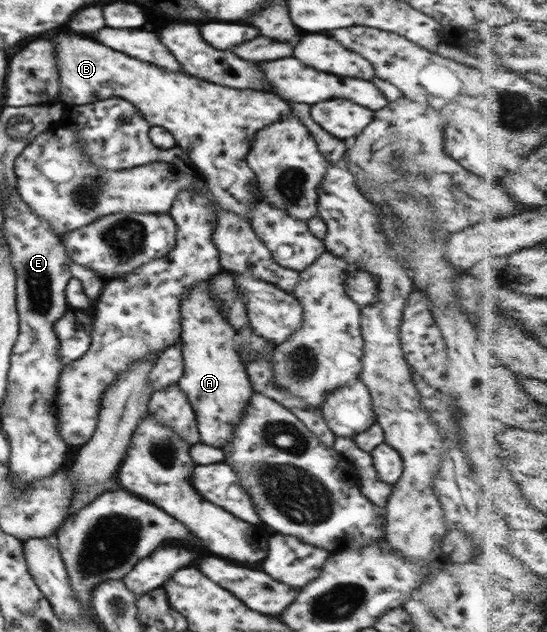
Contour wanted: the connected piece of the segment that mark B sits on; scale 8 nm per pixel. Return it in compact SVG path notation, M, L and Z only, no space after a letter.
M60 34L54 36L54 42L58 44L58 66L60 66L59 102L66 107L90 104L91 101L112 97L120 97L131 102L142 112L151 126L161 126L170 132L177 146L186 152L201 172L202 180L205 181L207 189L212 193L219 207L250 222L249 210L260 201L260 198L251 191L251 182L255 182L257 176L249 167L247 156L259 130L291 115L291 108L286 100L274 92L223 87L182 71L170 72L155 64L126 56L122 52L114 52L112 48L98 44L94 40Z

